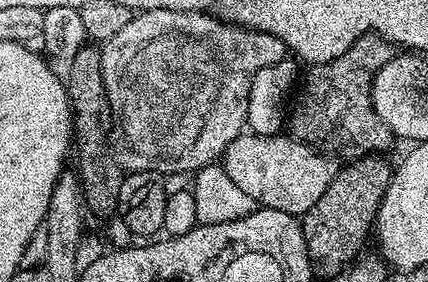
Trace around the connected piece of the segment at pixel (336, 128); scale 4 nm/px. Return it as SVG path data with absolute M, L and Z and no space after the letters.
M368 34L353 42L353 46L349 46L341 58L308 67L289 112L290 135L328 153L344 152L351 156L347 158L386 153L386 148L393 143L393 137L389 126L385 126L385 122L381 122L373 110L371 80L377 70L391 60L392 55L392 45L380 36Z

